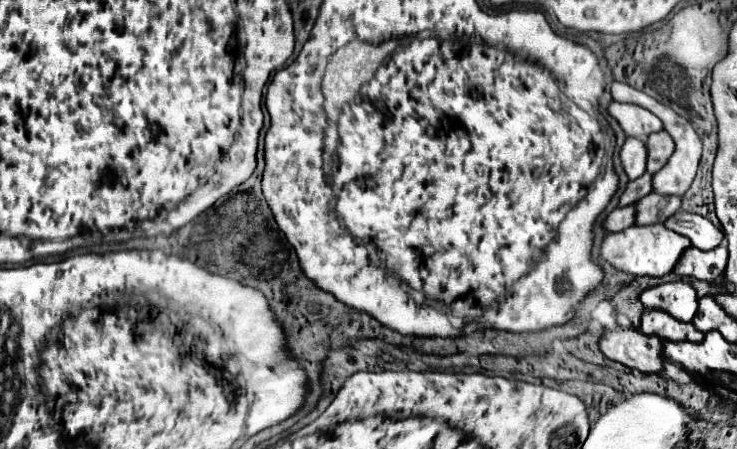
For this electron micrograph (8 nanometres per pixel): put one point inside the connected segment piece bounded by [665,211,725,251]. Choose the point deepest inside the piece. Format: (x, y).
(703, 234)

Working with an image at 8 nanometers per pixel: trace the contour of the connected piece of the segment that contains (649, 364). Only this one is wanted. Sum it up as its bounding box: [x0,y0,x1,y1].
[599,327,663,373]

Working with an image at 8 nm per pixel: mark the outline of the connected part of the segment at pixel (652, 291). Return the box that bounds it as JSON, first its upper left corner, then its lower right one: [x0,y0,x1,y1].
[639,281,697,321]

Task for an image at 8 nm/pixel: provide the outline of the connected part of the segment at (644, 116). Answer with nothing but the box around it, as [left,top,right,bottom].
[607,101,663,139]

